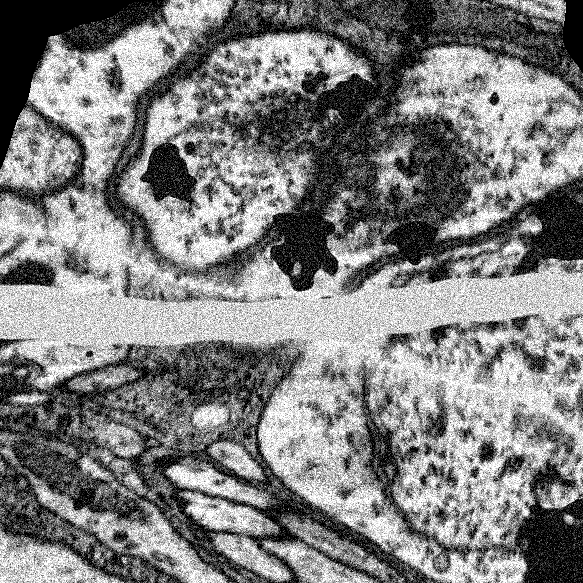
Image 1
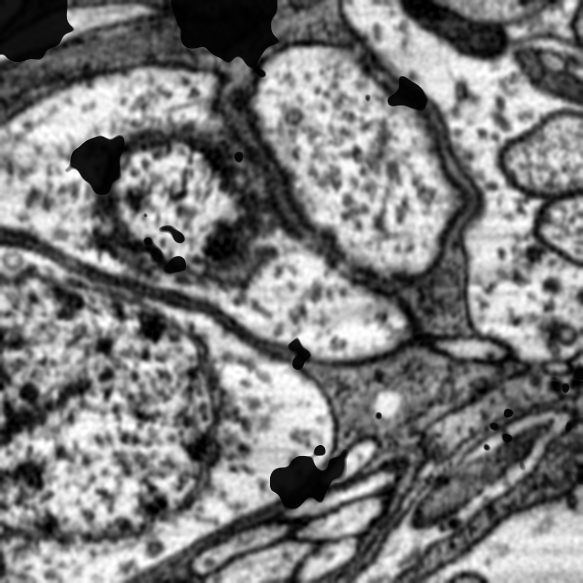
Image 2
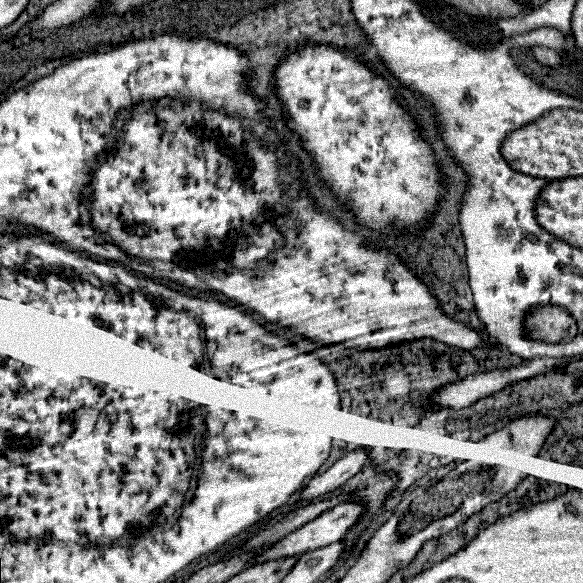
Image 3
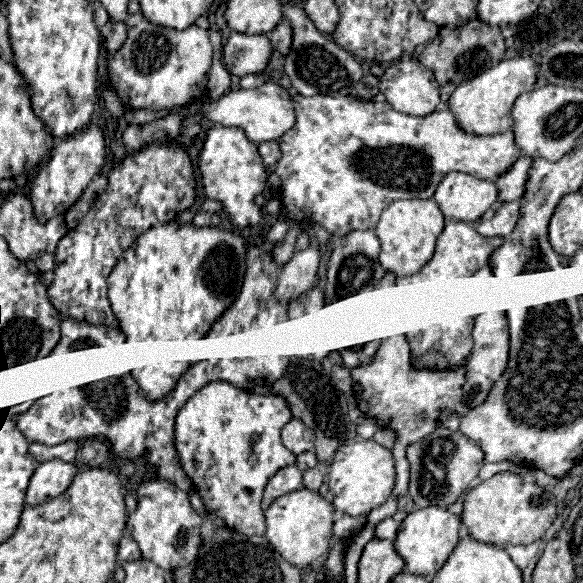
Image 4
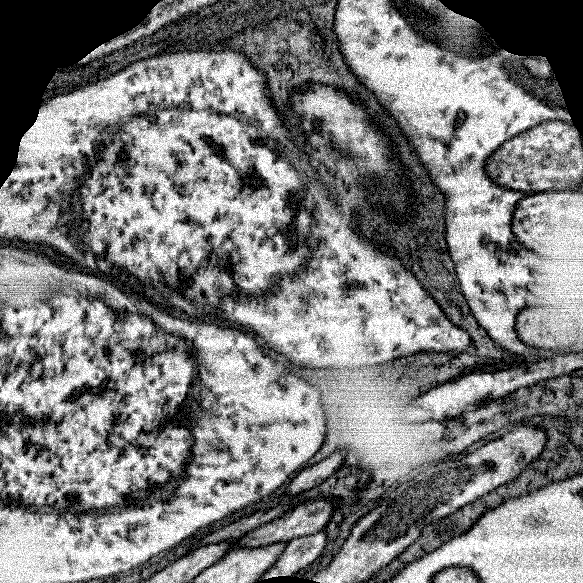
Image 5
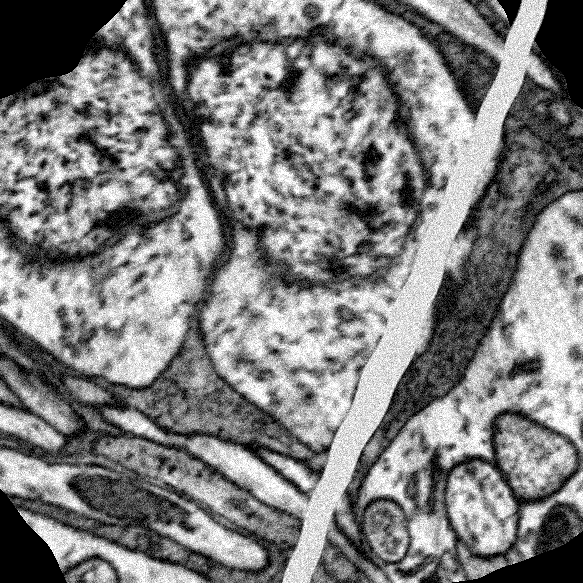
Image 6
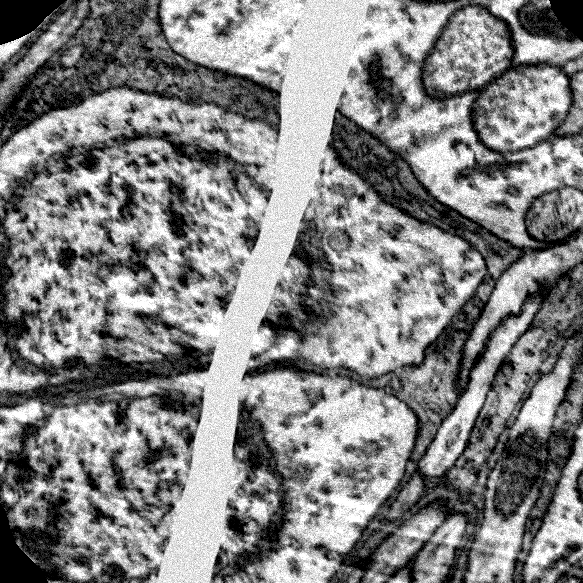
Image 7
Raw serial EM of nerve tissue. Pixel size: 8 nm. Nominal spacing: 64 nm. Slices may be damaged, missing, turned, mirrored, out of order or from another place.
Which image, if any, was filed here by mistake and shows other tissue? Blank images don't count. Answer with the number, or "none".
4

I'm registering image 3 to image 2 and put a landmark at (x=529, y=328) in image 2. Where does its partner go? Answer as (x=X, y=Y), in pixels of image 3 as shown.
(x=530, y=323)

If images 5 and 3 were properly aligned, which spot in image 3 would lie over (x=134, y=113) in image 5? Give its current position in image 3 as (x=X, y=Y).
(x=136, y=91)

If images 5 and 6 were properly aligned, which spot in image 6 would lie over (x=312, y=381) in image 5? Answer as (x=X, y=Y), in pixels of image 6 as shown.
(x=195, y=337)

